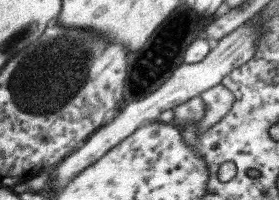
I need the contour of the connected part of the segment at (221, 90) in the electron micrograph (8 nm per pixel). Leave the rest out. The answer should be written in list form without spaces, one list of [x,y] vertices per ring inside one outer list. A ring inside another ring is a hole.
[[[221,83],[208,88],[198,96],[205,105],[205,114],[203,118],[198,121],[198,128],[196,133],[205,132],[209,126],[219,122],[219,119],[229,111],[234,101],[233,93],[227,90],[227,87]]]

